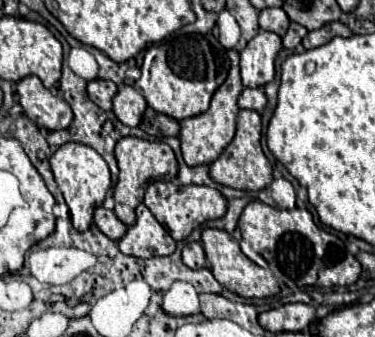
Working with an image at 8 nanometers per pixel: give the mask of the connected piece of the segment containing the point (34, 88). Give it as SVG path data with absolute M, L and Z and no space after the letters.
M29 75L17 83L17 95L19 105L35 125L49 131L69 127L73 119L71 107L63 97L57 97L47 87L43 87L35 75Z

